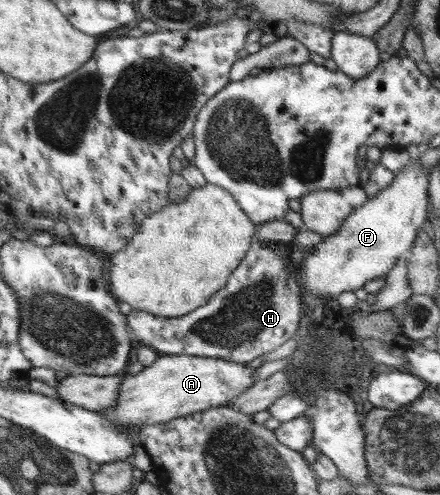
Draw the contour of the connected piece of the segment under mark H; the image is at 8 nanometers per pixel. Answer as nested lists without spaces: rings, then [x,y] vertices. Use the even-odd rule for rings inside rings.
[[[253,242],[245,258],[234,269],[224,288],[211,295],[211,299],[188,312],[186,316],[163,317],[146,311],[132,311],[127,316],[127,326],[132,328],[139,342],[166,355],[194,355],[217,359],[226,359],[230,362],[249,363],[254,358],[267,352],[276,350],[284,342],[290,340],[296,333],[299,325],[308,321],[308,304],[302,298],[302,287],[296,281],[294,273],[288,270],[288,262],[276,256],[273,245]]]

